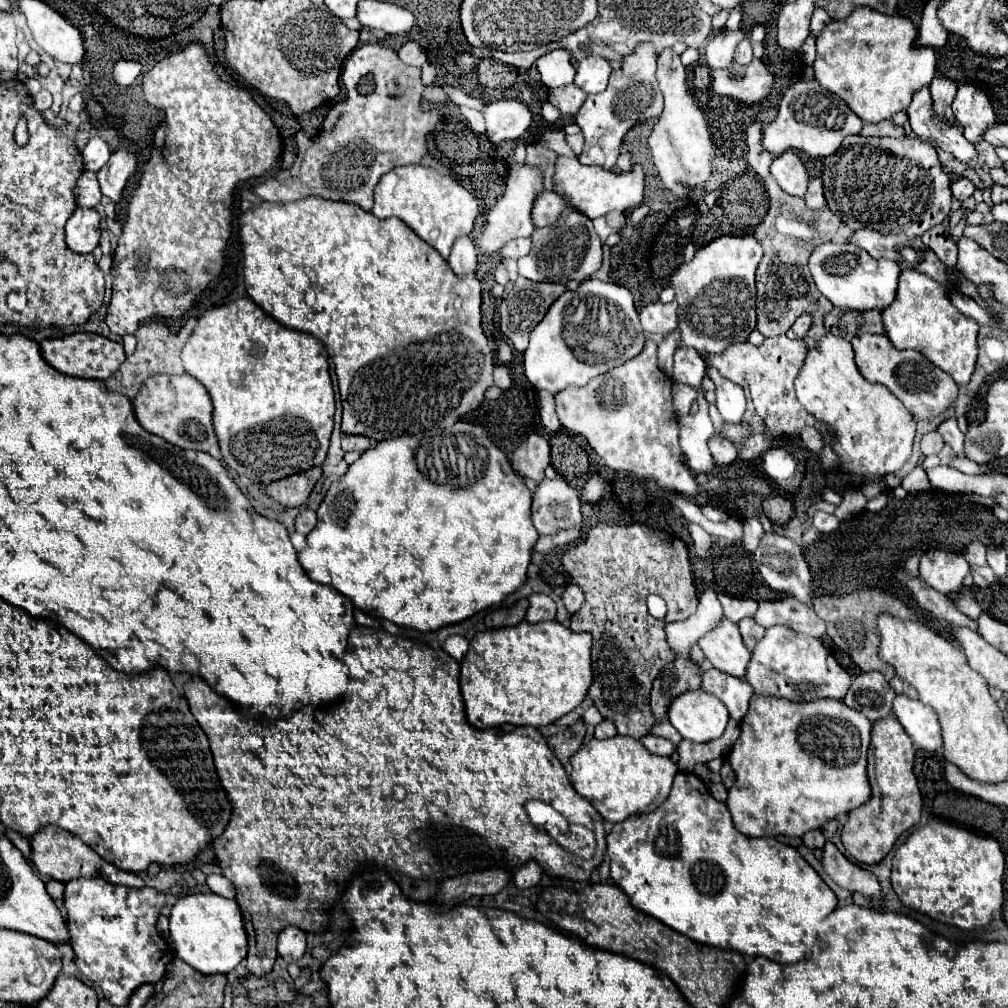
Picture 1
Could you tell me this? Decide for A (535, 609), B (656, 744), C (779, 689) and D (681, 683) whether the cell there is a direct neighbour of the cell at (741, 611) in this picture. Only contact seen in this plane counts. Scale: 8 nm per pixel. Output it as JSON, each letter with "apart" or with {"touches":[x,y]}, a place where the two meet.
{"A":"apart","B":"apart","C":"apart","D":"apart"}

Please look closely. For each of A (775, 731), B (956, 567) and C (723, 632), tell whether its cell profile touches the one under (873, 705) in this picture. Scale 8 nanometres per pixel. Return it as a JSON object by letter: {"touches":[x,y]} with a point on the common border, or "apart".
{"A":{"touches":[858,711]},"B":"apart","C":"apart"}

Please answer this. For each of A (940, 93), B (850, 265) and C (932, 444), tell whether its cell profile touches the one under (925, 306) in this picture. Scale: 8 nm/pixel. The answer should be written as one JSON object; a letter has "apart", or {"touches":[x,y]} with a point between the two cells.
{"A":"apart","B":{"touches":[895,292]},"C":"apart"}

